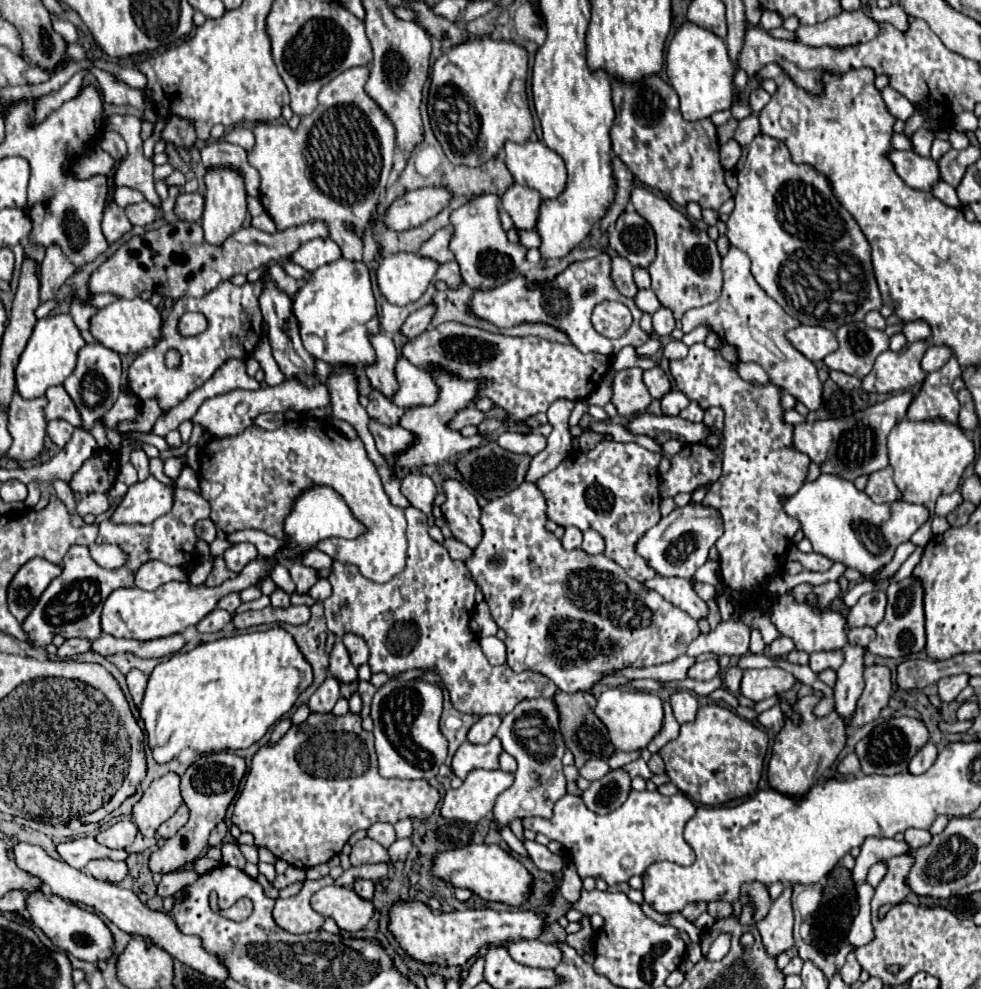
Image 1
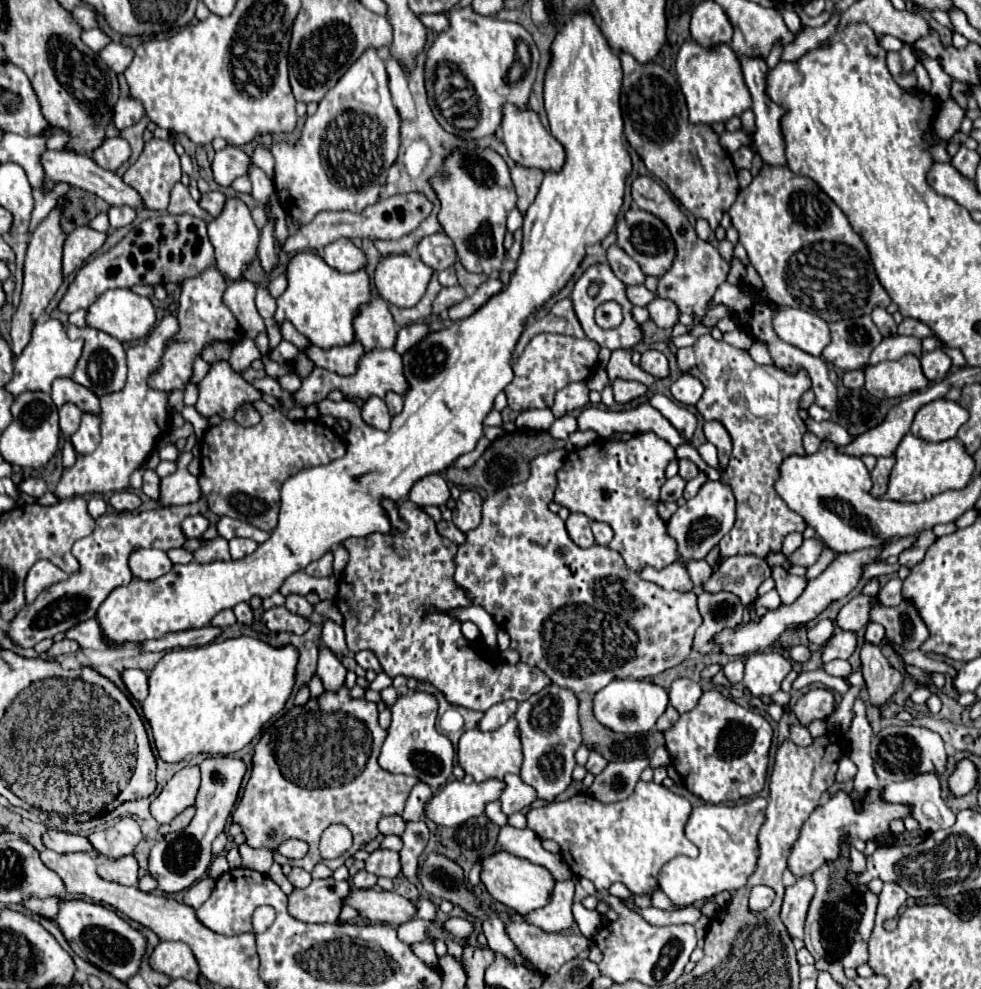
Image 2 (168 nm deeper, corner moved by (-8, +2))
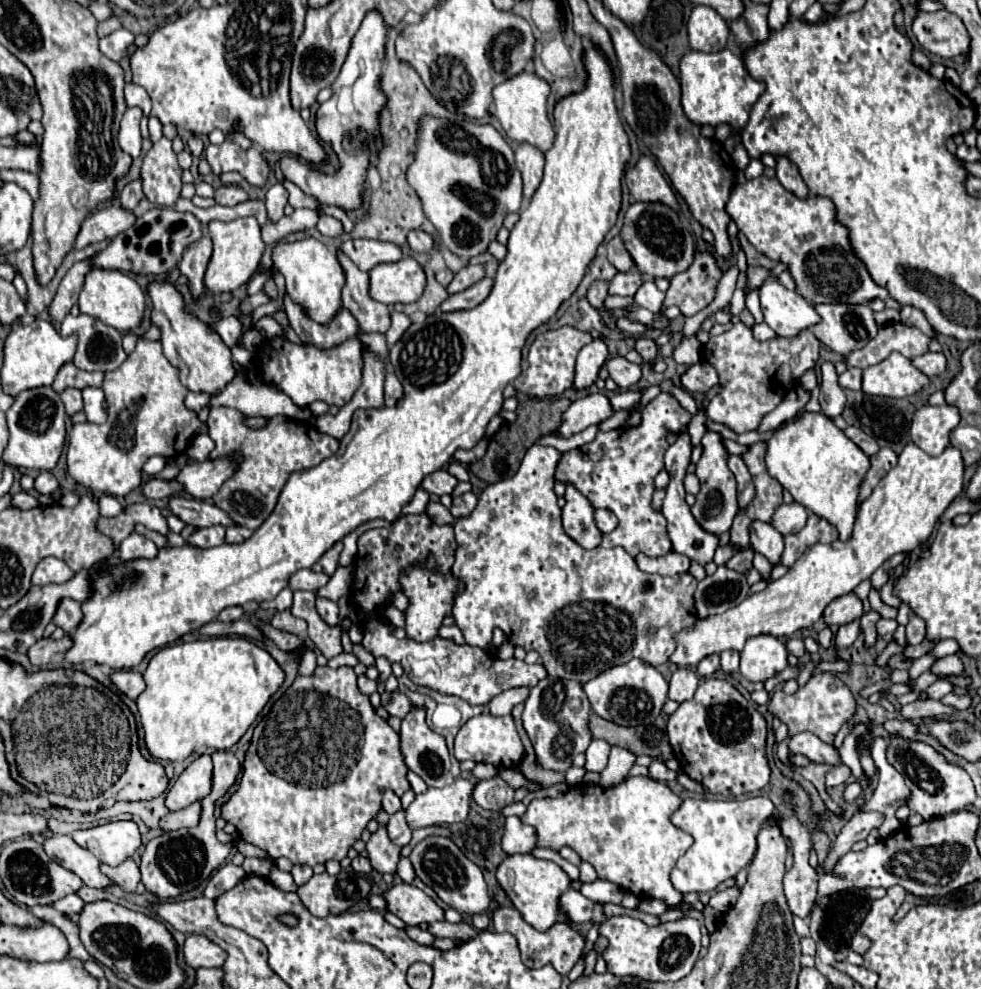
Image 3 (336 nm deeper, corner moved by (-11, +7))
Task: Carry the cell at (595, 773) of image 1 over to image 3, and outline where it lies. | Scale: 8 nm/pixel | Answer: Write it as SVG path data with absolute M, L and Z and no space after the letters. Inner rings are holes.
M593 739L591 745L587 747L585 755L587 755L587 763L585 763L585 769L587 771L597 771L601 773L607 765L607 759L609 759L609 743L607 741L601 741L601 739Z

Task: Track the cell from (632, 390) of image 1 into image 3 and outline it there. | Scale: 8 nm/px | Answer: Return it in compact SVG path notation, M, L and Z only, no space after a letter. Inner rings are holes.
M611 357L607 361L607 371L621 391L631 389L641 379L641 367L629 363L625 357Z

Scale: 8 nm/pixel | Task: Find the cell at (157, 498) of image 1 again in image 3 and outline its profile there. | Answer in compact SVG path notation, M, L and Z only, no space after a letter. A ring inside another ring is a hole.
M237 457L191 463L179 471L175 481L183 485L187 495L195 499L209 499L213 493L219 491L223 481L233 475L235 463L237 463Z

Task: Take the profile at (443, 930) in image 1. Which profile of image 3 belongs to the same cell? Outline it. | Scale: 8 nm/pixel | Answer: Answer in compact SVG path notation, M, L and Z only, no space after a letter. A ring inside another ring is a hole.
M567 889L561 899L559 899L559 911L563 915L567 915L567 919L571 923L603 923L605 915L601 909L601 903L595 903L587 897L583 897L579 891L575 889Z

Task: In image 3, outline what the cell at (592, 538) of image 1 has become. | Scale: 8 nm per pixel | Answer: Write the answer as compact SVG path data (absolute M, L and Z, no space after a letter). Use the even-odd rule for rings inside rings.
M597 509L595 511L595 523L597 523L597 529L601 533L611 533L617 527L617 517L607 509Z

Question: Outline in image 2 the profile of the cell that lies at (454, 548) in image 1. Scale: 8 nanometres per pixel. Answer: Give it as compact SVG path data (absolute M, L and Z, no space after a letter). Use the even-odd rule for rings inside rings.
M440 520L440 522L436 524L436 528L438 528L438 534L442 534L442 536L448 538L448 540L452 540L454 544L462 544L462 542L464 542L464 534L454 526L454 522Z

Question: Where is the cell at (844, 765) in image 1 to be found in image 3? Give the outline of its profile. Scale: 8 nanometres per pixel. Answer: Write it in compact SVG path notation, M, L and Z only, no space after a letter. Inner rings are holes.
M839 765L835 767L831 773L827 773L827 785L833 787L833 785L843 785L847 783L847 779L851 777L851 769L847 765Z

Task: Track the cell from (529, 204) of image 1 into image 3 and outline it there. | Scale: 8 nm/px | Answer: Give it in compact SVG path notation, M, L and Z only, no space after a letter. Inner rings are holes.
M515 145L515 159L517 159L517 169L523 177L523 197L531 199L543 179L545 155L531 145Z

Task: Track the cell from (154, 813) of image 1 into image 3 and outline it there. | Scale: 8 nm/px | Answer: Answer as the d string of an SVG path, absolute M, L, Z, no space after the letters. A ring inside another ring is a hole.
M201 755L195 759L173 783L165 797L165 805L169 811L179 811L191 805L193 801L201 801L211 791L211 757Z

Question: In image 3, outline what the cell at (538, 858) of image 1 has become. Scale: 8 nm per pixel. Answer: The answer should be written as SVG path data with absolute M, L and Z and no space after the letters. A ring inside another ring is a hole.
M493 777L489 781L477 781L473 801L487 811L501 811L511 803L513 795L515 791L503 779Z

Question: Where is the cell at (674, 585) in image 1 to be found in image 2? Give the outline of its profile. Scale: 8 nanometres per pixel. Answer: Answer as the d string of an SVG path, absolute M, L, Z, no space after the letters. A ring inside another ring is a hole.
M680 560L670 564L670 566L666 566L666 568L662 568L662 570L646 566L640 572L640 576L644 580L650 580L650 582L666 588L666 590L682 590L682 592L684 590L692 590L692 580L688 578L688 570L684 568L684 564Z

